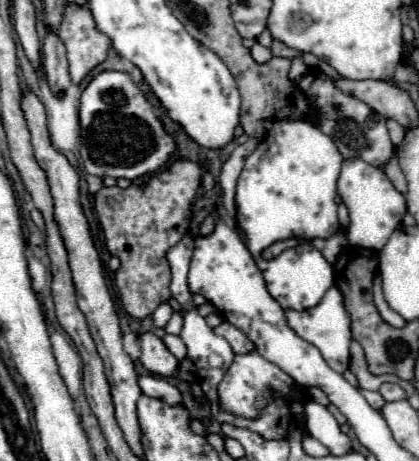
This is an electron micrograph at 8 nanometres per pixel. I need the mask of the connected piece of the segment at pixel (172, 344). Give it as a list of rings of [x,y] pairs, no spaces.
[[[165,334],[165,336],[163,336],[163,342],[165,342],[165,346],[169,348],[169,352],[171,352],[179,362],[187,356],[187,348],[185,348],[185,344],[183,344],[183,340],[181,340],[179,336]]]

